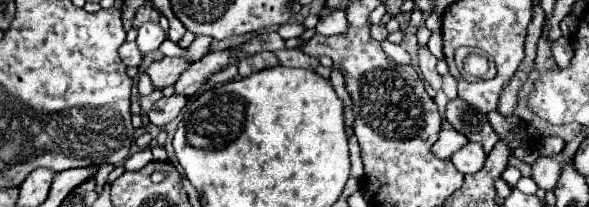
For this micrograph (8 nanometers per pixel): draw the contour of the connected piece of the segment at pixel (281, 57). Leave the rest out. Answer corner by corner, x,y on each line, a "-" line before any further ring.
282,49
282,51
274,51
274,55
284,67
306,67
306,59
300,49

